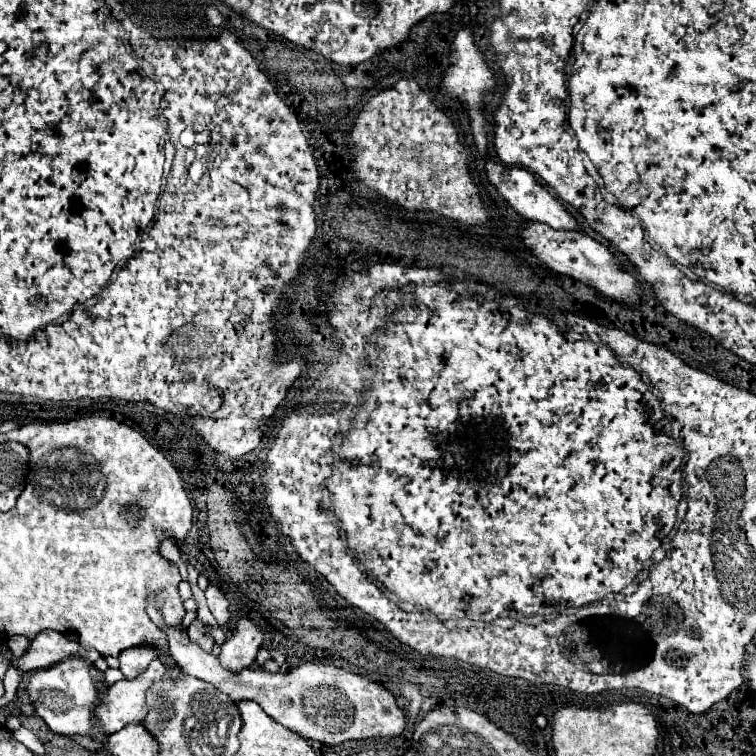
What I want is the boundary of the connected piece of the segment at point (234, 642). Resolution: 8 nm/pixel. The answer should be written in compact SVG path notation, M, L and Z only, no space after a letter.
M239 615L233 621L235 621L233 635L227 637L227 641L223 643L219 657L223 667L231 671L239 671L255 663L255 657L263 645L265 633L259 629L259 625L253 619L245 615Z

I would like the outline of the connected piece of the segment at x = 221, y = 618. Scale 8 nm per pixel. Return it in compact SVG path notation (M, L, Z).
M209 583L209 587L205 589L205 597L207 597L207 605L209 605L211 613L215 615L217 623L227 625L231 615L229 615L229 601L227 601L225 593L215 583Z

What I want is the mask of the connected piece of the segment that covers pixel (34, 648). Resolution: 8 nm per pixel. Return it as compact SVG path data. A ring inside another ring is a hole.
M45 629L31 641L31 649L23 657L15 659L9 653L9 665L21 671L35 671L35 669L51 667L53 663L59 663L61 659L69 659L69 657L83 657L89 663L93 663L101 655L95 649L81 647L77 641L67 639L63 633Z

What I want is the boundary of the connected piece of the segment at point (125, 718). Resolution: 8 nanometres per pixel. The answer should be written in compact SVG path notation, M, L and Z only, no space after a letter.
M153 659L151 665L147 667L147 671L143 671L141 675L137 675L137 679L121 679L115 685L111 685L103 695L101 695L101 705L97 707L97 719L101 721L103 729L107 735L117 733L121 727L125 727L127 723L137 723L141 719L145 719L145 711L149 707L145 707L145 693L149 691L149 687L153 687L153 683L157 683L163 677L171 677L171 679L179 679L183 675L181 667L177 665L167 665L163 659Z

